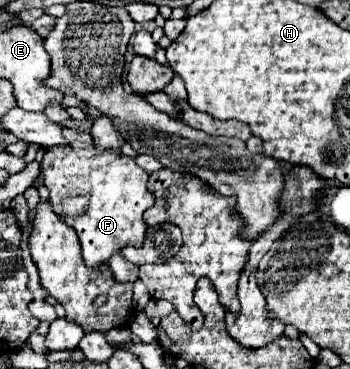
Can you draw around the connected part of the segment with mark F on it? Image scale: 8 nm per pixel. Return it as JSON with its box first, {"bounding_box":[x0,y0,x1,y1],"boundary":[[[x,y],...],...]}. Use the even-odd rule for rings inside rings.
{"bounding_box":[43,128,153,268],"boundary":[[[65,128],[69,146],[55,146],[43,158],[45,186],[51,192],[51,206],[67,226],[71,226],[81,242],[83,258],[89,268],[107,264],[109,258],[125,246],[143,246],[147,224],[143,212],[153,206],[153,194],[147,190],[149,174],[135,164],[133,158],[111,154],[111,150],[95,150],[91,134]]]}

